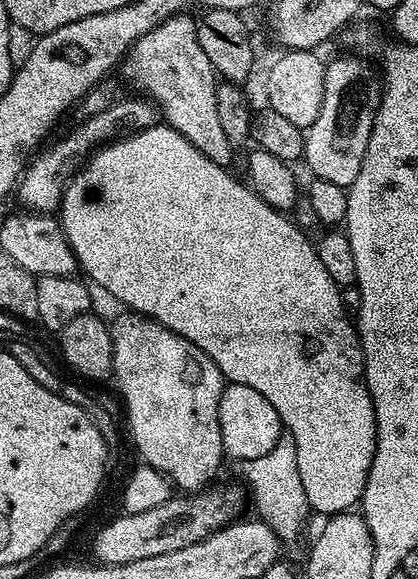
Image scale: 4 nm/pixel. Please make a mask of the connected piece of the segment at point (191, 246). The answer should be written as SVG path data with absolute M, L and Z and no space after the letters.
M160 122L151 128L123 135L99 147L91 155L71 178L66 193L62 195L60 223L76 254L79 269L83 273L86 271L85 279L91 285L99 284L112 299L123 304L123 309L147 316L157 324L180 334L180 338L188 338L196 346L200 346L200 350L204 350L204 354L208 354L212 362L216 362L229 383L250 386L272 402L283 429L296 442L296 467L300 470L300 482L304 482L306 501L315 513L323 512L323 517L329 518L336 512L351 511L361 501L376 454L376 414L366 385L358 333L351 317L350 320L346 317L346 308L342 305L343 293L338 284L328 278L328 270L324 270L324 265L320 263L317 247L311 241L310 244L306 241L305 234L286 217L289 215L268 206L268 202L257 196L249 183L242 181L241 184L234 180L232 173L226 171L230 170L200 154L200 150L196 150L196 146L192 146L192 142L184 138L184 134L172 130L169 124Z

